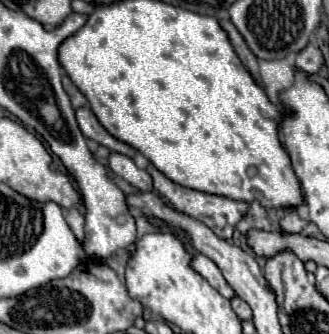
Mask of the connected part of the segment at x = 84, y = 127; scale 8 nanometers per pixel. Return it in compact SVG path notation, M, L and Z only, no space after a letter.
M89 106L77 108L77 124L79 124L79 128L81 128L81 132L83 132L85 138L91 138L91 140L99 142L101 146L109 148L111 152L119 152L119 154L125 154L125 156L133 158L135 150L133 150L129 144L125 144L125 142L113 138L113 136L99 124L99 120L95 118L95 114L91 112Z

